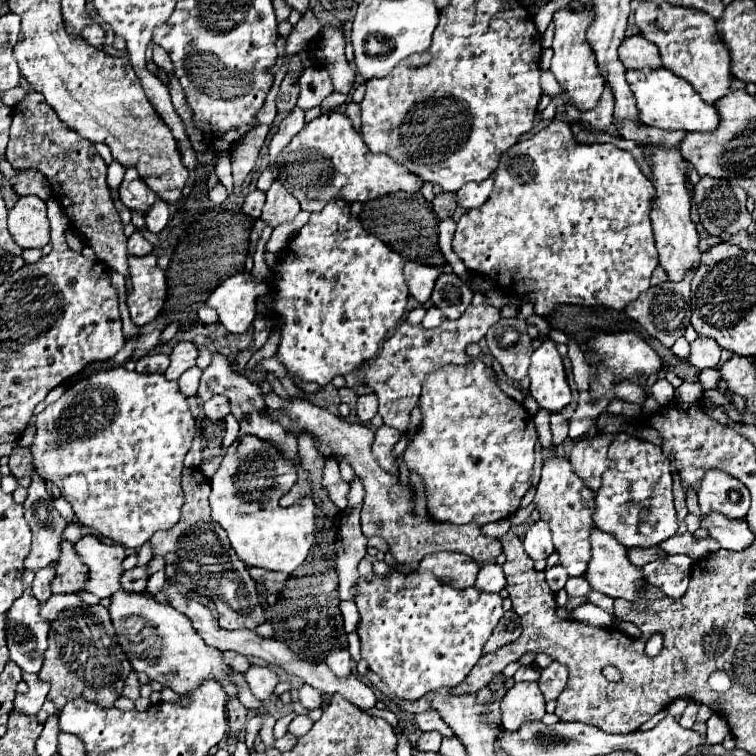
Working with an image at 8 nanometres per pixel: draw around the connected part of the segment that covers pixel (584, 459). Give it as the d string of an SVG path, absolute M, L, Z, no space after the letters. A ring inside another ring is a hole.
M612 436L582 438L576 442L570 454L572 470L578 472L578 476L590 490L598 490L600 476L610 466L610 460L606 458L606 450L610 442L612 442Z

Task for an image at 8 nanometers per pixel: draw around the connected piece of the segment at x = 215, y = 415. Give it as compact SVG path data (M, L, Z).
M212 396L202 408L210 420L224 420L230 414L230 402L224 396Z

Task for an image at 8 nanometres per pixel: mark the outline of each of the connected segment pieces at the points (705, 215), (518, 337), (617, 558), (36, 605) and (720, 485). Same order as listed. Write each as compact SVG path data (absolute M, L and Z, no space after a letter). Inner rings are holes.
M702 176L698 184L694 184L692 190L694 206L700 216L700 224L706 228L710 236L732 236L740 230L748 230L752 226L752 214L746 210L746 192L740 186L726 184L722 178L712 178L712 176Z
M500 318L488 328L486 344L508 378L520 382L528 374L530 354L534 348L524 320Z
M594 528L590 532L590 562L586 568L584 578L592 586L592 590L602 592L610 598L626 598L626 600L636 600L644 588L644 578L642 570L632 566L630 560L626 558L626 546L622 546L614 536L602 532L600 528Z
M24 570L24 572L18 572L16 578L24 584L24 592L20 598L14 600L14 604L8 608L8 612L4 614L6 616L6 644L8 644L8 650L10 650L10 658L24 670L24 672L38 672L42 668L42 654L48 646L46 642L46 636L48 636L48 622L44 618L40 618L40 602L32 596L32 578L34 578L34 572L30 570Z
M706 470L698 488L698 502L702 514L720 512L730 520L742 520L750 508L750 494L738 478L722 470ZM730 490L740 494L738 502L730 500Z

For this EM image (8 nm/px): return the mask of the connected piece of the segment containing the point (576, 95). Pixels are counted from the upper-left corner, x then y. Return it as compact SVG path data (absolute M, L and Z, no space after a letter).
M568 6L554 12L556 34L554 34L554 44L552 44L554 56L552 56L550 70L556 76L560 88L568 96L568 100L580 112L588 112L588 110L596 108L596 104L602 96L602 90L604 90L604 78L600 76L600 70L594 60L594 52L586 42L586 30L588 30L590 22L592 22L590 12L572 12L572 8L568 8Z

